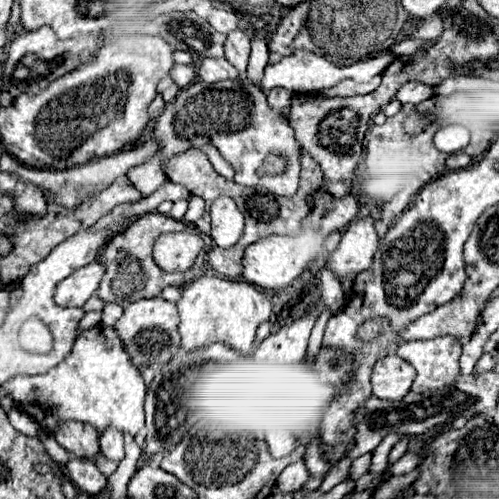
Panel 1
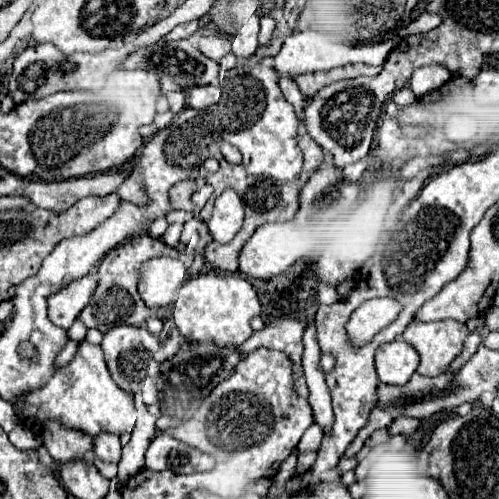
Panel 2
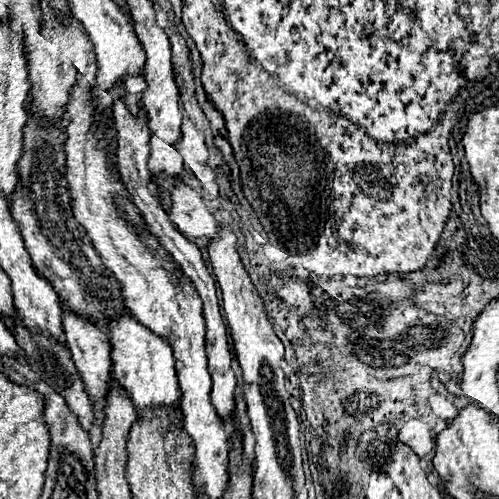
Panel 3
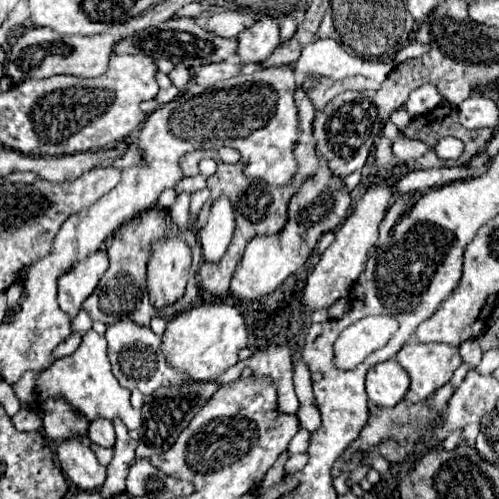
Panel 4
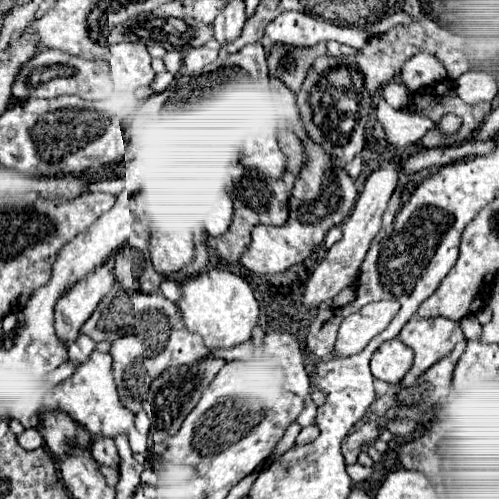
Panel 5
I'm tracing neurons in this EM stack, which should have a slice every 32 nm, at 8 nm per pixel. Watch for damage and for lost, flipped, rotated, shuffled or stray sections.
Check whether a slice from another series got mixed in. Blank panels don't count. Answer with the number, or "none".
3

